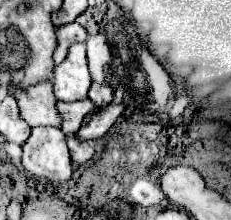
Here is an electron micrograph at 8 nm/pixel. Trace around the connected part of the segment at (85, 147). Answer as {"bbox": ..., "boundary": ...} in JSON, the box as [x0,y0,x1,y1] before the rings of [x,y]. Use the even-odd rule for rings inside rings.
{"bbox":[67,135,94,166],"boundary":[[[76,135],[67,137],[67,147],[70,152],[71,160],[72,155],[76,155],[76,164],[72,160],[74,166],[80,166],[93,159],[94,147],[88,142],[80,142]],[[73,147],[76,149],[76,154],[73,154]]]}

